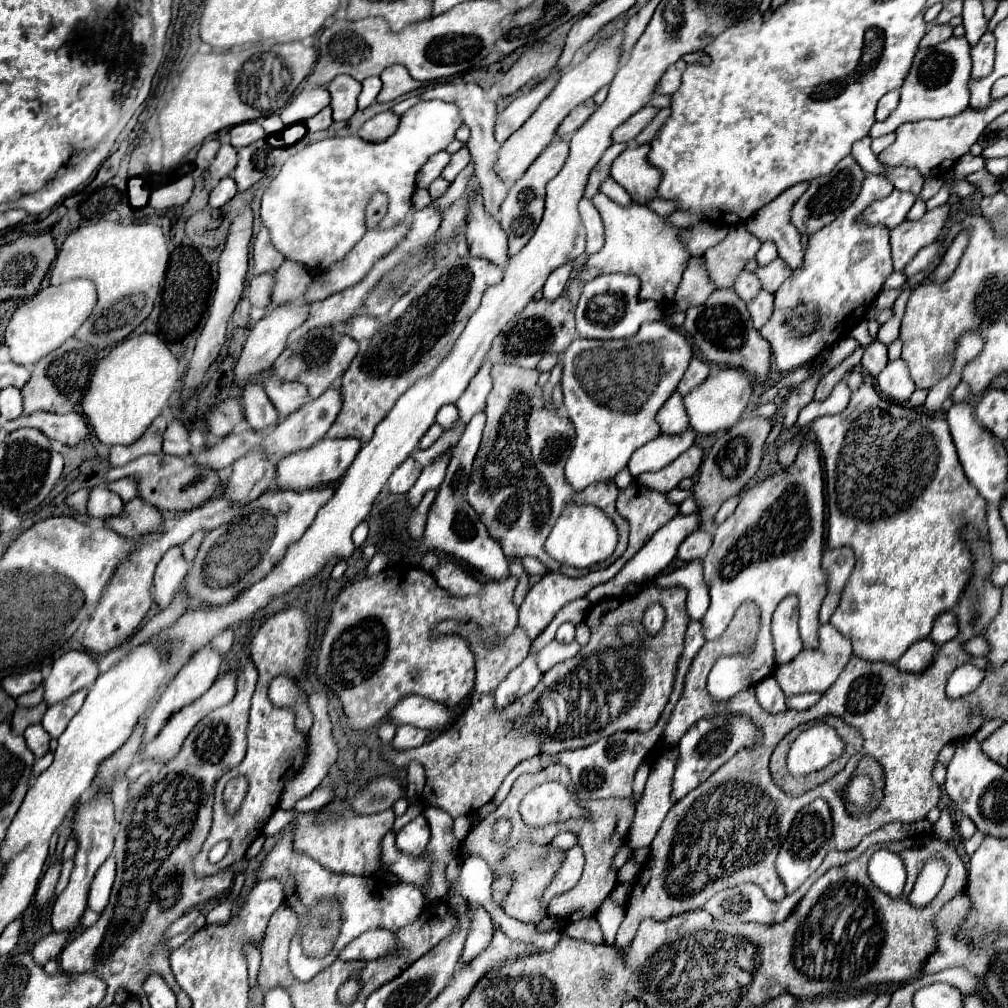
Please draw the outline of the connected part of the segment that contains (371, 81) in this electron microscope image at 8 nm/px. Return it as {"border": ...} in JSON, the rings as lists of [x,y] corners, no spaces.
{"border":[[[378,76],[366,78],[366,80],[362,82],[362,94],[360,94],[360,98],[358,98],[358,110],[368,108],[368,106],[376,100],[380,88],[382,88],[382,80],[380,80]]]}

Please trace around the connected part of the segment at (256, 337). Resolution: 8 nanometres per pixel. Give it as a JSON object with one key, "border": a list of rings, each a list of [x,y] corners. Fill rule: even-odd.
{"border":[[[300,302],[296,306],[282,306],[282,308],[276,308],[276,310],[270,310],[254,328],[252,332],[248,334],[246,338],[246,344],[242,348],[242,354],[234,366],[234,382],[236,384],[246,384],[250,382],[254,376],[270,370],[270,366],[274,364],[274,360],[282,354],[284,346],[286,346],[286,338],[288,334],[300,326],[300,322],[304,322],[304,314],[308,314],[308,304]]]}

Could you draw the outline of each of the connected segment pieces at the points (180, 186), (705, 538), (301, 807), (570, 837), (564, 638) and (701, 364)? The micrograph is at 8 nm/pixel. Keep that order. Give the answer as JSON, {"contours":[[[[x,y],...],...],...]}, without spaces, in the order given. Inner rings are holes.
{"contours":[[[[182,176],[180,180],[166,184],[158,190],[154,190],[150,194],[148,204],[152,208],[172,208],[172,206],[182,206],[184,202],[188,202],[188,198],[192,196],[192,188],[194,188],[194,180],[192,176]]],[[[696,530],[694,534],[690,534],[682,544],[680,544],[680,552],[678,558],[684,562],[696,560],[696,558],[704,558],[708,554],[712,546],[712,534],[704,532],[704,530]]],[[[316,788],[310,796],[302,798],[300,802],[296,802],[294,810],[296,812],[312,812],[312,810],[320,810],[326,804],[330,804],[334,798],[334,788]]],[[[560,832],[554,840],[552,840],[552,846],[560,846],[562,850],[566,848],[572,848],[572,846],[576,846],[578,844],[578,838],[576,838],[576,834],[568,834],[568,832]]],[[[564,622],[556,632],[556,640],[558,642],[572,642],[574,640],[574,630],[576,630],[576,626],[572,622]]],[[[694,358],[694,360],[690,362],[690,366],[688,366],[688,370],[686,370],[686,374],[684,374],[684,378],[680,380],[680,384],[678,384],[676,390],[680,390],[680,394],[686,396],[692,388],[696,388],[700,382],[704,382],[704,378],[706,378],[708,374],[710,374],[710,366],[708,366],[704,360]]]]}

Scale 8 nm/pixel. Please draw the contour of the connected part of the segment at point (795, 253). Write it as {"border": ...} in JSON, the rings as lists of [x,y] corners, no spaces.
{"border":[[[798,182],[796,186],[790,186],[788,190],[784,190],[778,198],[774,198],[770,204],[766,204],[762,210],[758,210],[748,222],[748,230],[764,240],[770,240],[778,246],[778,254],[780,258],[788,264],[798,268],[804,260],[804,248],[800,242],[800,234],[798,230],[790,224],[790,210],[796,202],[796,198],[800,198],[800,194],[804,194],[804,190],[810,186],[810,182]]]}

